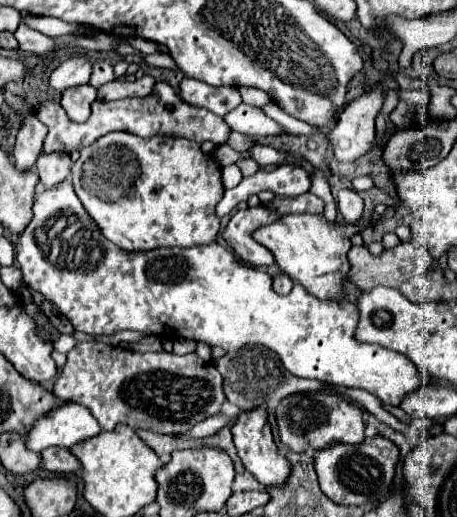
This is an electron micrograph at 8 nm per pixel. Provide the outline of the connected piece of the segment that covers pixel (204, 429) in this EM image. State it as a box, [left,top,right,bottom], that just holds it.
[183,414,229,438]

